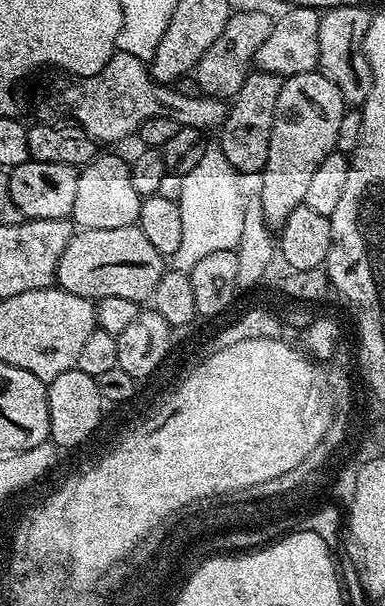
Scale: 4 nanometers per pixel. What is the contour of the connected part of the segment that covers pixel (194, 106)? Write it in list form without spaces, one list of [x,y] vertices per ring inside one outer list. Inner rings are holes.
[[[115,51],[107,64],[98,73],[75,77],[71,83],[62,86],[58,92],[66,108],[67,119],[73,120],[88,137],[98,144],[112,144],[128,136],[133,137],[144,122],[154,117],[168,117],[176,121],[179,127],[198,128],[208,132],[210,128],[217,129],[227,114],[227,105],[218,98],[201,95],[196,98],[183,96],[175,92],[173,87],[156,82],[151,76],[147,63],[132,54]]]

